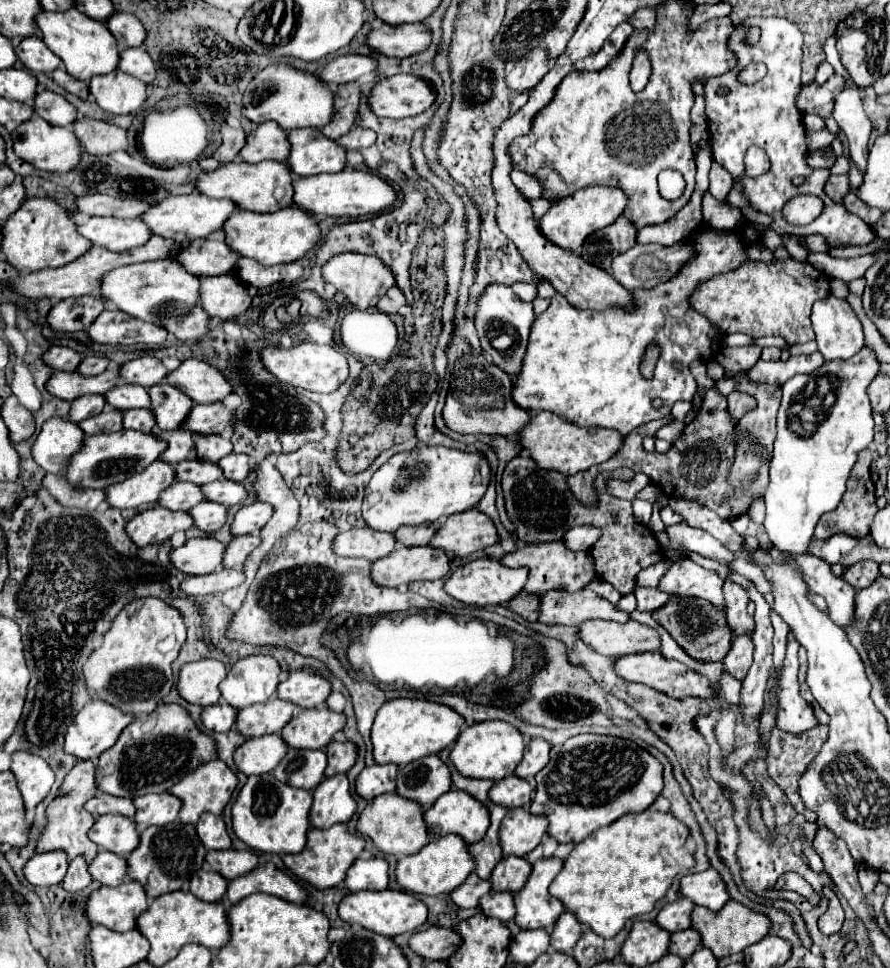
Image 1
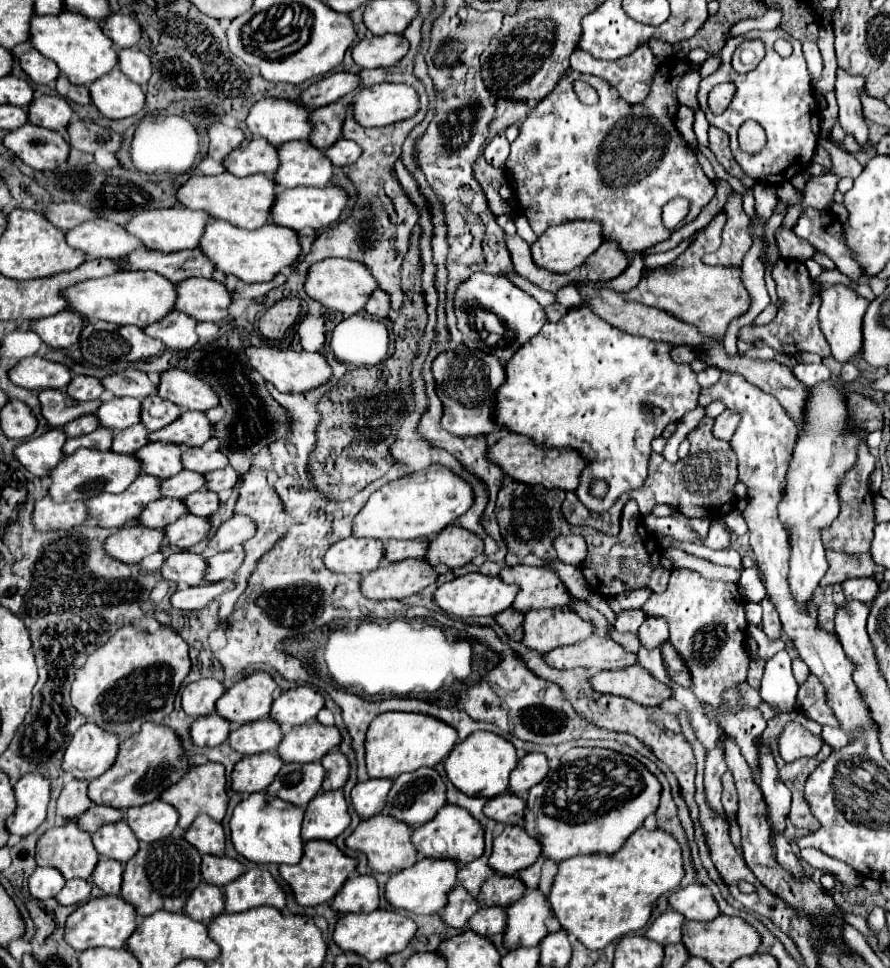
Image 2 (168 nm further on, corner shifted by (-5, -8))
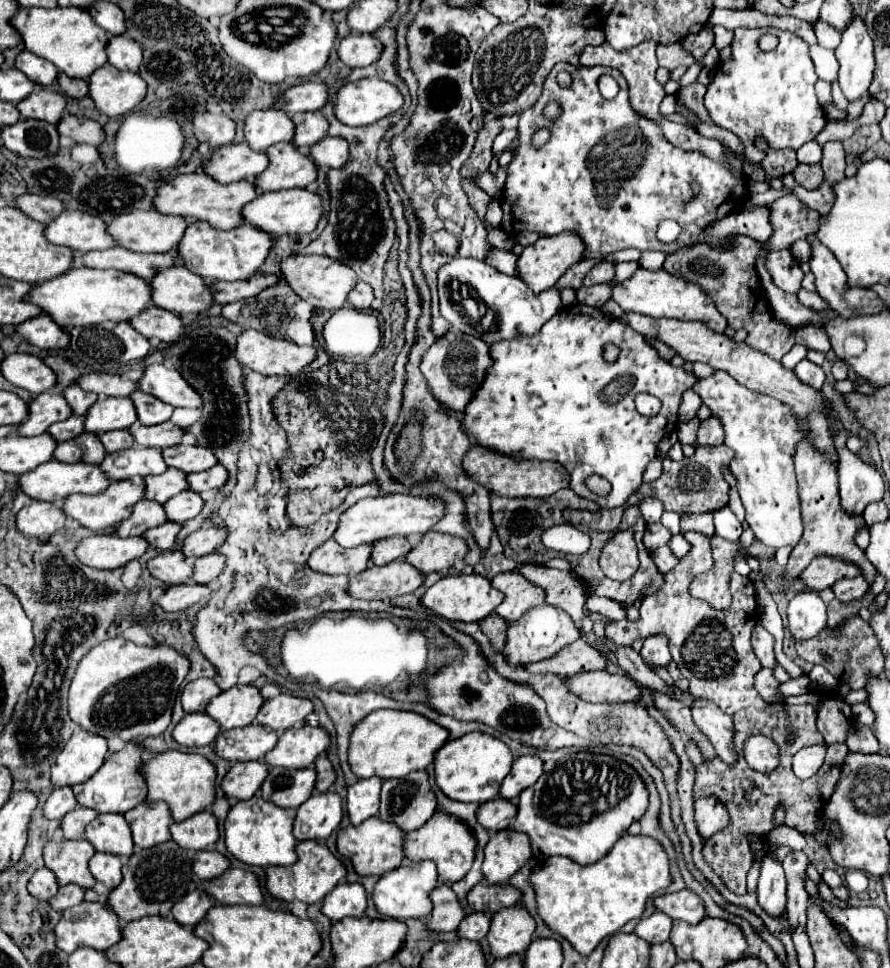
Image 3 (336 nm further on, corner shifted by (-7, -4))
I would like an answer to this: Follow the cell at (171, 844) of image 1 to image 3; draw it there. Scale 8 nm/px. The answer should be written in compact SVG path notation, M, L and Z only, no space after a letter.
M166 841L154 849L142 849L138 853L132 853L128 863L124 865L124 877L118 887L114 887L108 895L106 905L118 913L120 921L136 921L148 915L160 915L170 917L172 905L186 895L188 885L192 883L192 865L190 857L184 849L178 849L174 841Z

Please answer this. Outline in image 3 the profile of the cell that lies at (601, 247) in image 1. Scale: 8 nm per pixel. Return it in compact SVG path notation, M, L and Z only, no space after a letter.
M606 261L606 263L598 263L594 265L588 275L584 277L584 287L592 287L592 285L600 285L600 283L608 283L614 277L614 263Z

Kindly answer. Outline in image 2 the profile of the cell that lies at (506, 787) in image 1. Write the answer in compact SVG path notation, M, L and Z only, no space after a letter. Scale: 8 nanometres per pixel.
M512 791L500 793L500 797L492 797L484 807L486 817L504 823L504 825L522 825L526 813L526 801Z

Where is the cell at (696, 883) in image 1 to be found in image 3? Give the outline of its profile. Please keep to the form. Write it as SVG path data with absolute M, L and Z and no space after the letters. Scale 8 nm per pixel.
M688 889L668 893L668 895L658 895L654 899L654 907L656 911L666 913L670 919L682 919L690 925L702 921L702 917L706 915L700 897Z

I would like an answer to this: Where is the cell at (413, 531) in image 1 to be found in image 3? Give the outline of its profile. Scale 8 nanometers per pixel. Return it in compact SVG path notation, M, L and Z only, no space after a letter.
M388 537L382 541L374 541L370 559L374 565L386 565L390 561L402 559L410 551L410 543L406 537Z

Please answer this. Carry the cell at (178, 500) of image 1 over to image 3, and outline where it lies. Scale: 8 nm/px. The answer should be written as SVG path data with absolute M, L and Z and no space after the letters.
M140 499L132 507L130 517L116 525L114 535L116 537L136 537L136 535L142 535L146 529L158 527L162 523L166 523L166 515L164 515L162 505L158 505L156 501Z

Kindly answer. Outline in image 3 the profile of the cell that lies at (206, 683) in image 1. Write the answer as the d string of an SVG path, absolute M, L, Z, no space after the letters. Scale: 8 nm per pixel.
M196 679L196 681L190 681L182 695L180 695L180 701L182 701L182 709L186 713L202 713L208 705L208 701L212 697L216 697L220 693L220 687L216 685L214 679Z

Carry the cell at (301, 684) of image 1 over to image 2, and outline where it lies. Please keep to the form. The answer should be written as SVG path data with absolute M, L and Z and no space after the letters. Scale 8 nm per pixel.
M300 685L296 689L284 691L272 705L270 717L280 725L304 725L316 721L318 711L324 707L324 697L308 687Z

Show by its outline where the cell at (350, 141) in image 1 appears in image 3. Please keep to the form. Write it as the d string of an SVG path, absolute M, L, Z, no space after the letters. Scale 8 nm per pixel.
M324 137L314 147L310 147L308 157L318 167L328 167L330 169L330 167L342 167L348 161L350 151L348 151L346 141L342 141L338 137Z

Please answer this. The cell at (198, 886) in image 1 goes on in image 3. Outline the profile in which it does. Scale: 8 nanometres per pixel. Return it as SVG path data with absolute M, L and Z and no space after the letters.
M194 889L190 893L186 893L174 907L172 907L172 915L174 921L184 925L184 927L194 927L212 907L214 903L210 901L210 897L206 897L206 893L202 893L202 889Z

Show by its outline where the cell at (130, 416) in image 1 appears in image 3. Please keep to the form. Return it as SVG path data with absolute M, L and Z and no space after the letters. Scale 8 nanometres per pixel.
M110 431L110 433L100 433L98 439L102 441L106 453L114 453L120 449L128 449L130 445L134 445L132 437L128 431Z

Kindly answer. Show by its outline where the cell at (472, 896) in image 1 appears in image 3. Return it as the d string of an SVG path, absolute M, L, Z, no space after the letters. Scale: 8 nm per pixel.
M450 885L434 887L430 891L430 901L432 901L432 911L426 917L426 929L436 931L436 933L456 931L466 913L462 905L458 903Z

